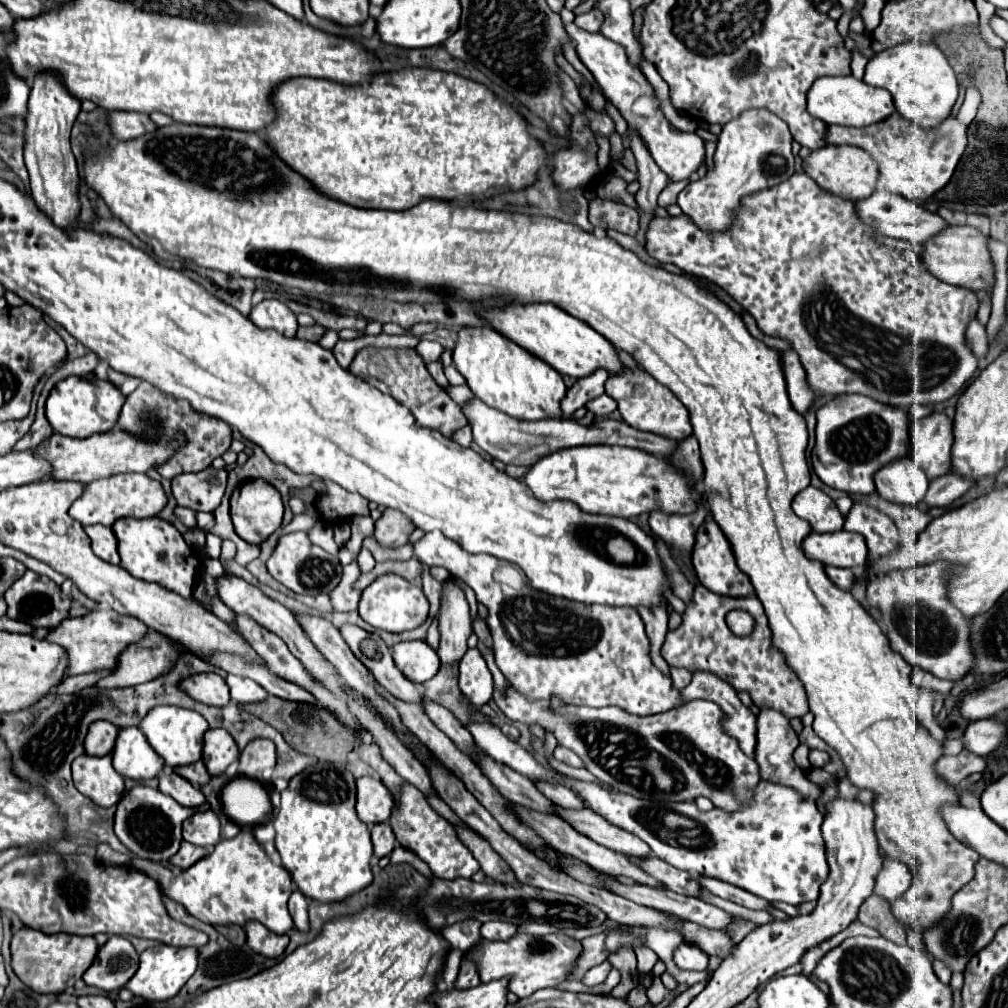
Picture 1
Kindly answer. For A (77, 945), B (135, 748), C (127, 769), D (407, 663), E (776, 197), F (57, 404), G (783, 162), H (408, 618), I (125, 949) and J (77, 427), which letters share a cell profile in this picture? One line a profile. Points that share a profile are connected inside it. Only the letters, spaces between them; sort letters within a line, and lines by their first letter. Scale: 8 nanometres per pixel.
A
B C
D
E
F J
G
H
I

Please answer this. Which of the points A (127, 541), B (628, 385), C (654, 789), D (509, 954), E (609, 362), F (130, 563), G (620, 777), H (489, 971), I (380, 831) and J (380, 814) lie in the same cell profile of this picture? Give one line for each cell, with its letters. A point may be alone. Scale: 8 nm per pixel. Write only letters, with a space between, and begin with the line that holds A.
A F
B
C G
D H
E
I
J

